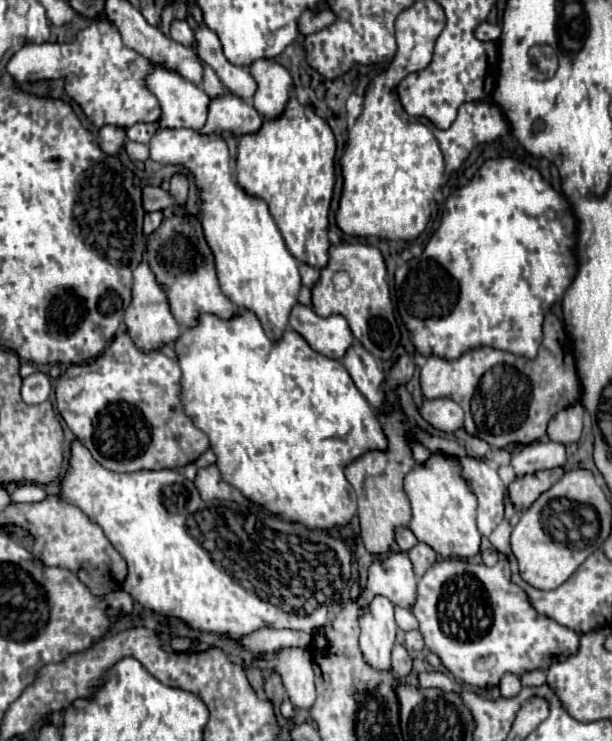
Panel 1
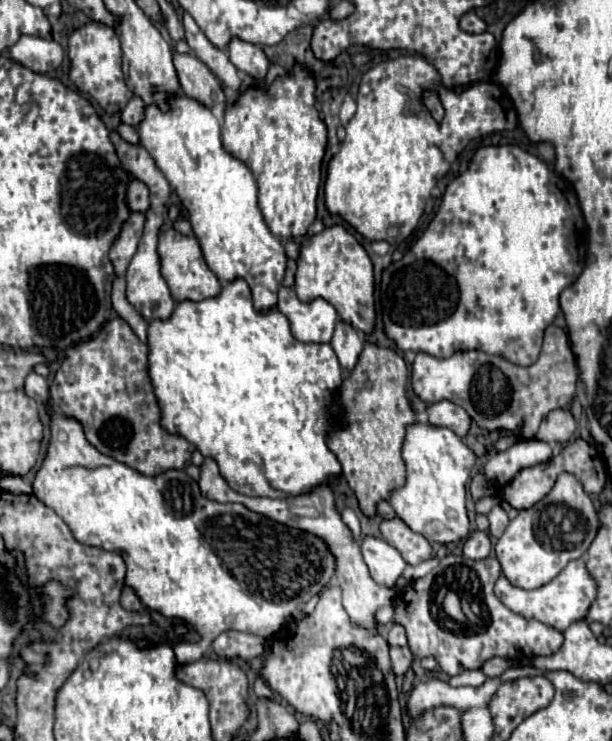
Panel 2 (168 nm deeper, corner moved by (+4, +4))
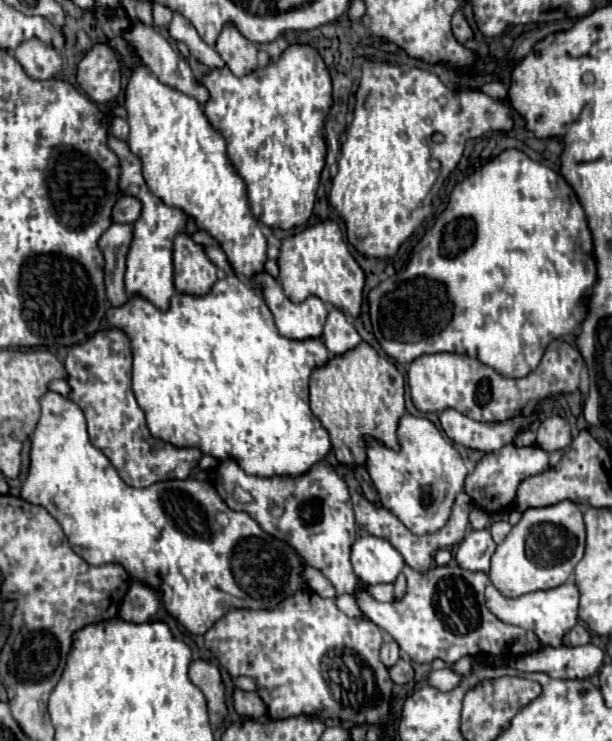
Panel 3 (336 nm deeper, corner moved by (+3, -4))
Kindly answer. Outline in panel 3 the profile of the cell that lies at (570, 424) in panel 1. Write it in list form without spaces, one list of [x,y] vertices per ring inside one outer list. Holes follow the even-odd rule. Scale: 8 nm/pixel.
[[[558,415],[544,419],[542,425],[538,427],[536,445],[548,453],[558,451],[558,449],[566,449],[570,445],[570,441],[572,441],[570,425],[568,425],[568,421],[564,421]]]

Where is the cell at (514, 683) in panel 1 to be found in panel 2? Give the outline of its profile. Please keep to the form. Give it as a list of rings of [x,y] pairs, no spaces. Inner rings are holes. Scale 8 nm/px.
[[[493,657],[493,659],[487,659],[481,667],[481,671],[487,675],[487,677],[497,677],[501,675],[501,671],[505,671],[509,667],[509,661],[503,659],[503,657]]]

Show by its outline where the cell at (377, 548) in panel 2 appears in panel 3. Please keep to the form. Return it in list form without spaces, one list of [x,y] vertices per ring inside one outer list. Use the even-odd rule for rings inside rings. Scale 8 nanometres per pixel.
[[[366,535],[352,547],[352,567],[356,575],[370,585],[394,583],[404,565],[402,555],[386,539]]]

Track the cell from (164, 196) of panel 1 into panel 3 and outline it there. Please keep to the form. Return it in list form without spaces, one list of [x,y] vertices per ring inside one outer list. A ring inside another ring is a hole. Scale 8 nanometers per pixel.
[[[122,195],[114,205],[114,223],[134,223],[142,215],[142,203],[132,195]]]

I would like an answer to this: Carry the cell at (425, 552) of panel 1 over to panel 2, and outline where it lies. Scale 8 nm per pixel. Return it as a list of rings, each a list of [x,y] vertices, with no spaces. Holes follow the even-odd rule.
[[[399,517],[383,519],[379,523],[379,531],[387,543],[397,547],[397,551],[409,565],[419,565],[421,561],[431,559],[433,547],[429,545],[429,541],[423,535],[411,531]]]

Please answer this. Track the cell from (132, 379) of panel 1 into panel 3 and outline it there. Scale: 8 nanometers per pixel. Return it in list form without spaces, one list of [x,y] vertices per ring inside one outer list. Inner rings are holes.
[[[108,329],[108,331],[98,331],[96,335],[92,335],[88,341],[74,345],[68,351],[66,357],[66,373],[68,373],[68,385],[70,385],[70,393],[68,397],[84,411],[86,421],[88,421],[88,435],[90,435],[90,443],[94,447],[98,447],[108,459],[110,463],[116,467],[116,471],[120,473],[120,477],[132,485],[132,487],[150,487],[158,481],[168,481],[168,479],[188,479],[192,475],[192,469],[198,465],[202,451],[198,449],[178,449],[172,447],[170,443],[162,441],[162,439],[154,439],[146,427],[146,419],[144,413],[140,409],[140,405],[136,403],[136,397],[132,393],[132,345],[130,339],[124,331],[120,329]]]

